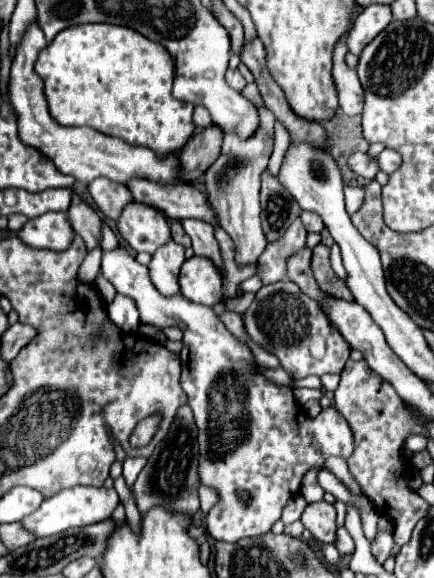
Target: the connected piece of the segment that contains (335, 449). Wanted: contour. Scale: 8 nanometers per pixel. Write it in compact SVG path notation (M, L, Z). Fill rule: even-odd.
M118 247L114 251L104 251L102 255L102 275L116 287L118 293L130 297L140 311L140 325L152 325L164 329L166 323L172 327L180 327L184 333L184 349L182 349L182 387L188 395L188 405L192 407L196 425L198 425L198 443L200 443L200 481L202 485L216 485L220 493L220 501L210 509L206 523L208 533L216 541L236 543L244 537L256 537L270 531L274 521L280 519L284 505L300 491L302 477L312 467L322 469L322 463L328 457L344 457L352 455L354 439L348 421L338 413L334 405L324 407L318 417L308 417L304 409L292 395L292 389L280 387L268 381L254 369L254 357L250 349L240 343L226 325L218 319L212 307L204 307L184 299L182 295L164 297L152 285L148 269L124 249ZM240 491L250 495L248 503L242 503Z

